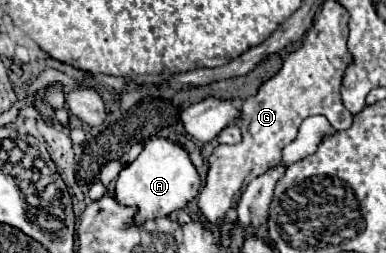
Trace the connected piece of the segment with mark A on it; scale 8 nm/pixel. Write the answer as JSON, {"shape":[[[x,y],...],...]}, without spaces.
{"shape":[[[154,137],[154,139],[148,139],[144,143],[142,153],[120,171],[120,175],[116,179],[116,187],[114,187],[116,189],[114,197],[122,205],[138,207],[136,223],[140,225],[146,219],[166,217],[174,209],[186,207],[186,203],[198,195],[200,183],[202,183],[200,175],[198,175],[196,167],[192,165],[190,155],[182,147],[182,143],[168,141],[164,137]]]}

